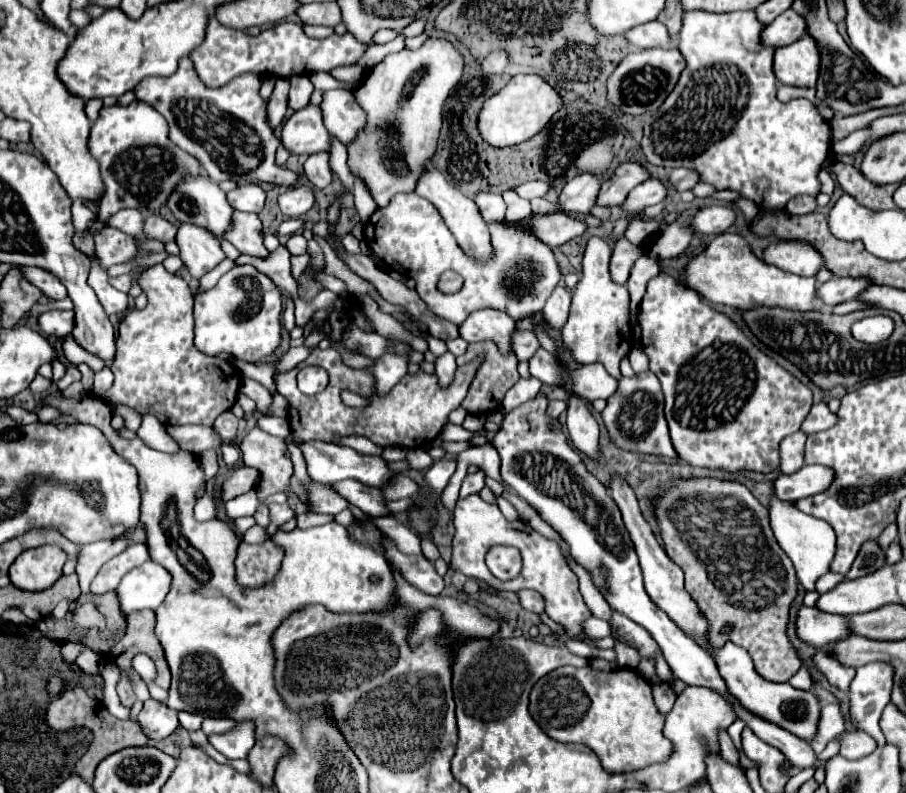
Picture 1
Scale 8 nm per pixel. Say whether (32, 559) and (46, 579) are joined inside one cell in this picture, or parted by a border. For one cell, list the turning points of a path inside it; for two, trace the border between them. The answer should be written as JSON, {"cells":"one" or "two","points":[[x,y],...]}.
{"cells":"one","points":[[38,569]]}

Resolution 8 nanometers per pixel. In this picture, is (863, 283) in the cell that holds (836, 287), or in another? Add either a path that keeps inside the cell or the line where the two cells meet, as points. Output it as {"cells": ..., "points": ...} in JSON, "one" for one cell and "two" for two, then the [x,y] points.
{"cells":"one","points":[[850,286]]}

